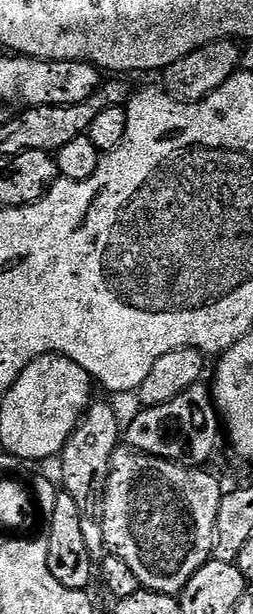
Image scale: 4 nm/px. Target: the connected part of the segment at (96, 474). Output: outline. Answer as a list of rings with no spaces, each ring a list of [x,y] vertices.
[[[92,400],[83,412],[79,425],[69,435],[57,464],[63,468],[62,488],[77,503],[81,511],[81,532],[85,547],[89,547],[92,559],[99,559],[105,553],[105,527],[103,526],[103,496],[109,483],[111,456],[121,447],[121,425],[115,409],[107,401]]]

